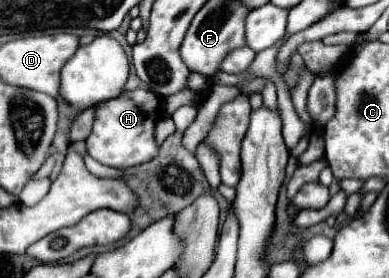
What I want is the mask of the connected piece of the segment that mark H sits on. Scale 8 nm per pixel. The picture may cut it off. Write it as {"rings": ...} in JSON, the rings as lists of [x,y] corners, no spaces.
{"rings":[[[142,89],[125,91],[118,98],[98,104],[94,128],[86,138],[86,150],[100,164],[114,168],[130,168],[136,164],[144,164],[144,160],[152,160],[152,156],[156,156],[158,152],[158,146],[154,142],[156,120],[158,100],[154,98],[152,91]]]}

